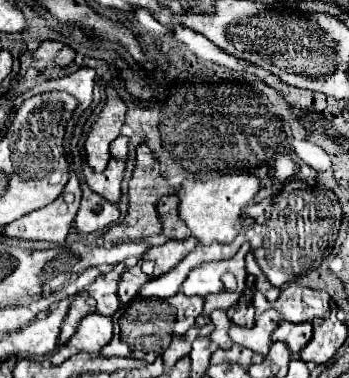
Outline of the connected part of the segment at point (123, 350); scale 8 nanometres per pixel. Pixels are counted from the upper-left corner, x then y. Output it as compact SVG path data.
M116 313L114 315L114 337L112 337L112 341L100 351L100 355L104 355L104 357L142 357L142 355L148 355L148 353L156 353L156 351L132 351L122 339L120 339L120 327L118 327L118 317L120 317L120 313Z

